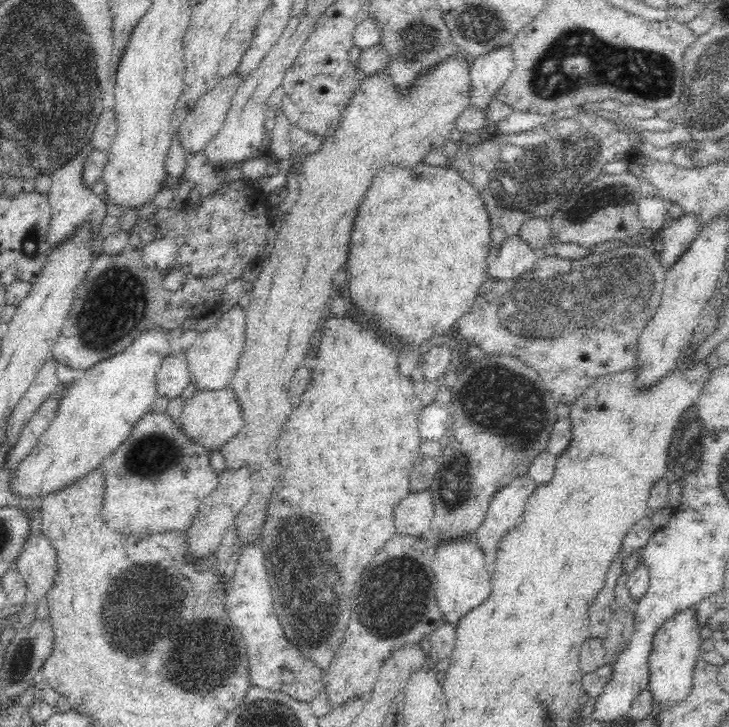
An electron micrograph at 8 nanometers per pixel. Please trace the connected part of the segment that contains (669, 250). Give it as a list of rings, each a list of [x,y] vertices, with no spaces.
[[[682,213],[677,219],[667,222],[658,235],[664,240],[663,249],[658,253],[664,270],[678,260],[699,232],[698,217],[692,213]]]

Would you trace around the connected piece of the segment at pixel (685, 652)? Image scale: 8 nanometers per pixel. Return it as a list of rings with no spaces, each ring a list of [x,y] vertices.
[[[686,608],[686,610],[678,612],[678,614],[674,614],[670,620],[666,620],[656,630],[649,658],[648,689],[657,708],[682,702],[682,698],[686,698],[686,694],[690,694],[694,666],[696,666],[697,659],[702,654],[700,650],[700,628],[695,609]]]

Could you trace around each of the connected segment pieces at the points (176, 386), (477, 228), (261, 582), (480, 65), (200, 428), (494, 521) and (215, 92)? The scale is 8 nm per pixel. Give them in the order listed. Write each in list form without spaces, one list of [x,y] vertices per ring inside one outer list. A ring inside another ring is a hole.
[[[176,349],[165,359],[156,376],[158,395],[171,400],[179,397],[190,384],[190,373],[185,354]]]
[[[423,161],[406,168],[392,164],[383,166],[371,180],[372,184],[368,192],[364,194],[356,218],[354,218],[354,234],[350,242],[350,254],[348,254],[348,290],[354,306],[366,320],[374,320],[384,332],[400,336],[412,346],[422,344],[424,340],[432,336],[440,336],[453,331],[454,325],[464,315],[472,310],[474,302],[479,295],[479,289],[488,276],[488,263],[490,259],[491,224],[488,209],[480,197],[480,191],[472,186],[472,183],[464,179],[458,171],[445,165],[433,166]]]
[[[259,543],[247,544],[240,552],[238,564],[233,580],[225,592],[225,607],[228,617],[236,628],[242,633],[247,646],[248,672],[250,673],[250,684],[271,691],[282,691],[284,694],[300,701],[310,703],[314,697],[324,689],[324,671],[318,668],[311,660],[304,658],[298,649],[285,637],[280,628],[280,620],[276,616],[276,611],[272,602],[271,584],[268,570],[264,562],[264,553]]]
[[[511,45],[501,46],[477,56],[471,62],[470,93],[468,106],[480,111],[487,110],[490,100],[496,99],[496,92],[510,76],[514,68]]]
[[[230,386],[220,390],[198,389],[191,398],[183,404],[181,417],[178,419],[181,428],[192,442],[196,442],[208,449],[208,452],[220,450],[226,442],[230,442],[244,425],[242,407],[238,403],[238,397]]]
[[[528,475],[513,478],[498,489],[491,498],[482,524],[475,530],[474,541],[482,549],[486,560],[496,558],[500,539],[522,522],[526,499],[538,486]]]
[[[236,71],[231,72],[194,105],[194,108],[190,110],[190,114],[188,114],[182,124],[175,129],[175,137],[179,140],[185,152],[196,154],[196,152],[202,152],[204,148],[210,144],[210,140],[218,134],[222,124],[224,124],[224,121],[227,119],[227,112],[242,82],[242,77],[240,77]]]

